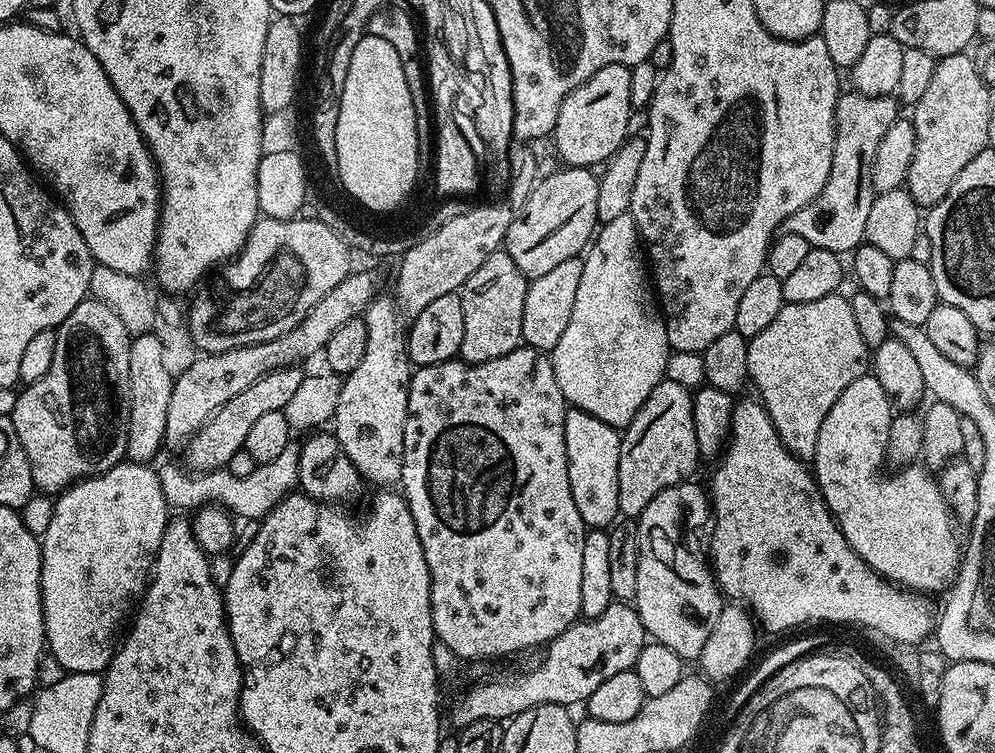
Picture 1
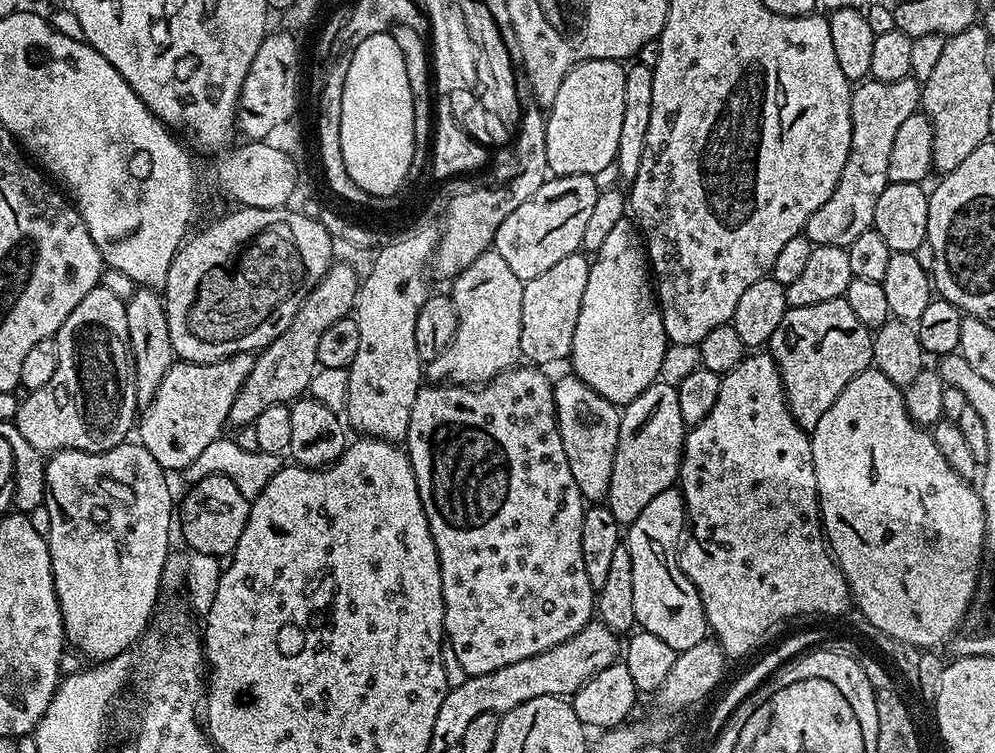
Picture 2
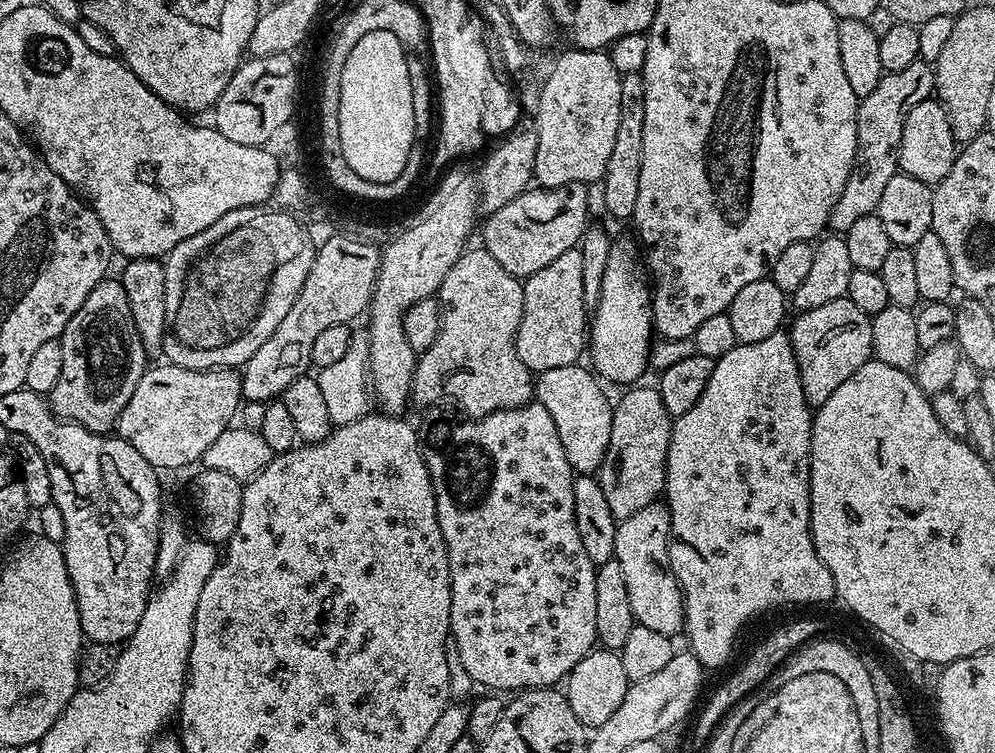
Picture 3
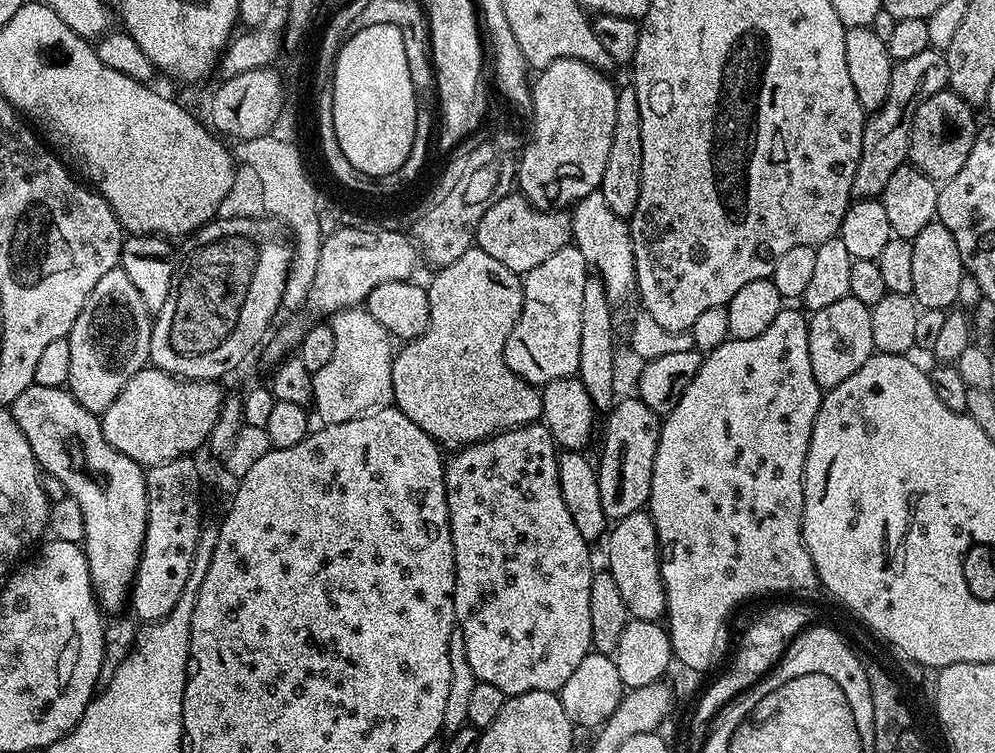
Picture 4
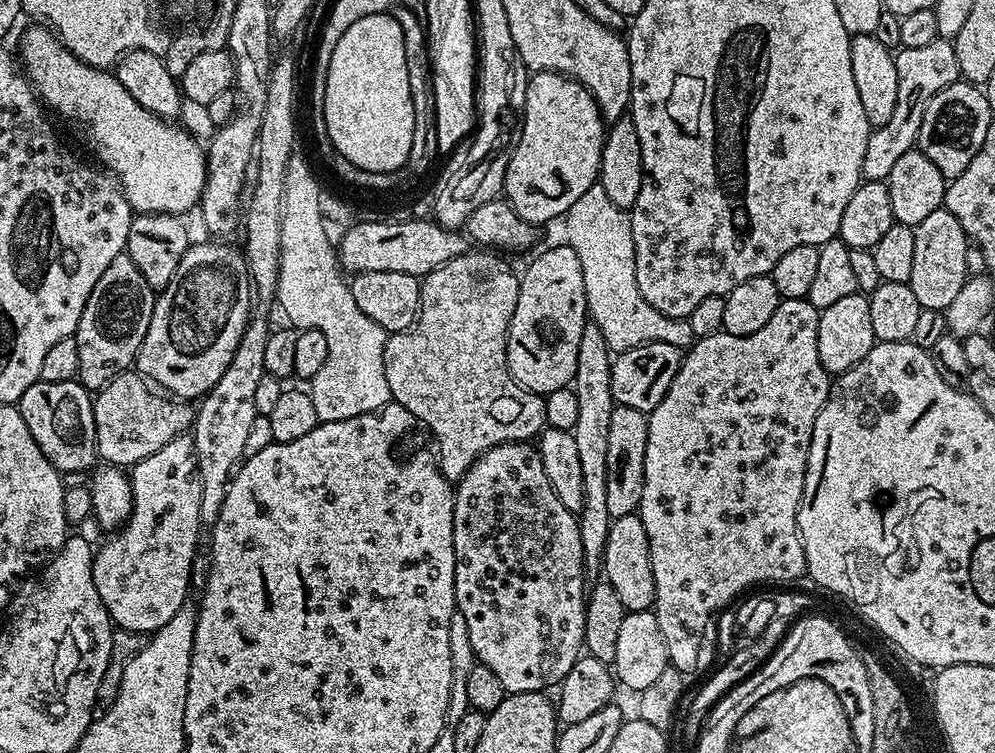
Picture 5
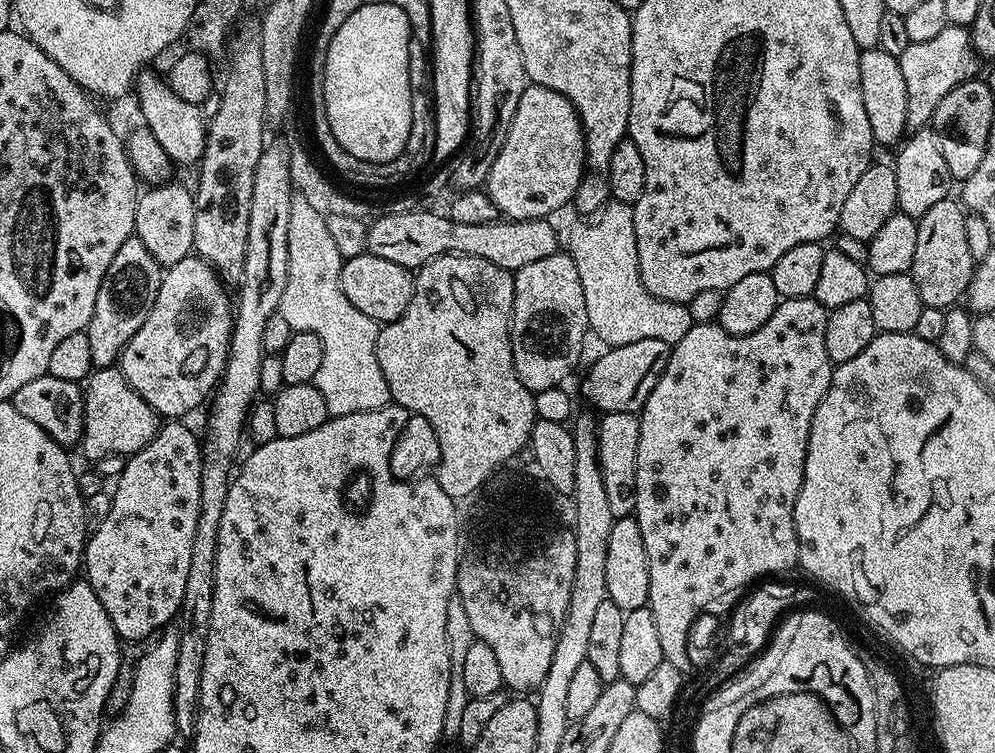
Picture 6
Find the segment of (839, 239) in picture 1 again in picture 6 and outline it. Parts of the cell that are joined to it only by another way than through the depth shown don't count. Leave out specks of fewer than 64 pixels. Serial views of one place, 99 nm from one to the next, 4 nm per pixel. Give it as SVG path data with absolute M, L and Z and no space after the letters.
M949 24L946 30L941 30L930 42L914 42L906 46L906 50L900 55L902 66L902 78L906 81L906 122L909 129L923 128L931 121L934 110L954 86L973 79L977 75L976 63L978 57L972 45L972 34L967 27L958 24Z

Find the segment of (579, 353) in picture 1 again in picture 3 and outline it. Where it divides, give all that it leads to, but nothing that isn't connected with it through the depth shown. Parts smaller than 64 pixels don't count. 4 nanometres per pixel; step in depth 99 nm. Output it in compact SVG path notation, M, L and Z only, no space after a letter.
M613 239L610 246L610 258L606 258L606 274L602 274L602 294L598 298L595 309L590 316L591 367L601 381L607 382L609 380L612 384L624 384L623 386L635 385L639 381L636 379L644 371L649 371L654 343L650 276L646 271L645 261L638 251L637 241L635 239L632 240Z

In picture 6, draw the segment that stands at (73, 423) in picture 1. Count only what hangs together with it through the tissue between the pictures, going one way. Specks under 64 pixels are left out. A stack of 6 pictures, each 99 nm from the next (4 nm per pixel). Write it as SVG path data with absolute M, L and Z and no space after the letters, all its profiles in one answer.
M135 234L128 236L126 242L118 246L118 254L114 254L114 262L110 262L102 278L102 286L98 286L94 314L86 329L90 358L96 368L110 368L119 361L126 342L130 342L142 322L146 322L146 314L150 314L158 298L161 279L161 264L150 254L150 250L146 250L146 246L142 246Z

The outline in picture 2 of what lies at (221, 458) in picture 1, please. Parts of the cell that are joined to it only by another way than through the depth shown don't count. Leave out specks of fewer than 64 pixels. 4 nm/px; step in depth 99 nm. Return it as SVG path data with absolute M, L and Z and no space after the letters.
M333 263L314 290L308 292L294 322L290 322L290 326L286 326L274 342L259 349L256 368L246 374L246 382L242 382L242 390L238 390L234 406L230 406L228 424L231 427L247 429L269 406L291 405L293 400L301 399L308 392L310 382L318 371L318 338L322 338L322 330L326 330L326 326L338 322L338 318L349 315L355 309L357 287L355 270L348 264Z

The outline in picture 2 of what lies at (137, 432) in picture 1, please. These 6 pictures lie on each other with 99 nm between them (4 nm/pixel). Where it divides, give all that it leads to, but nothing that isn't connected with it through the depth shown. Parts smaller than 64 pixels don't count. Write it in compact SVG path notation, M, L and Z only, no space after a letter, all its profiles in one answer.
M137 287L132 296L126 300L126 330L130 330L136 402L137 405L147 406L154 398L158 386L162 386L162 378L166 378L166 370L170 370L174 362L164 297L157 289Z

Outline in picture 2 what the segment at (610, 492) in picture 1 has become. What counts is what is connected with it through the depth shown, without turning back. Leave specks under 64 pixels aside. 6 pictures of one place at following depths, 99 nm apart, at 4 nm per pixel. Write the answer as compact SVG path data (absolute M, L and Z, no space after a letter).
M570 372L553 381L556 421L566 451L570 472L585 501L601 501L608 492L610 473L613 469L618 434L620 433L619 407L602 398Z

